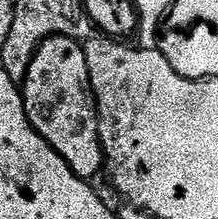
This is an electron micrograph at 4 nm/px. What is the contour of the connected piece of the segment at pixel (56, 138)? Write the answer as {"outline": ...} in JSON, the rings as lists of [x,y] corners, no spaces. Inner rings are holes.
{"outline":[[[73,35],[49,36],[36,50],[32,62],[26,71],[26,77],[20,81],[22,101],[26,107],[26,113],[30,124],[68,162],[68,166],[81,180],[90,182],[97,172],[101,173],[104,168],[102,159],[102,143],[98,133],[98,108],[94,104],[94,92],[90,89],[90,75],[88,74],[88,62],[86,50],[81,43],[74,41]]]}

